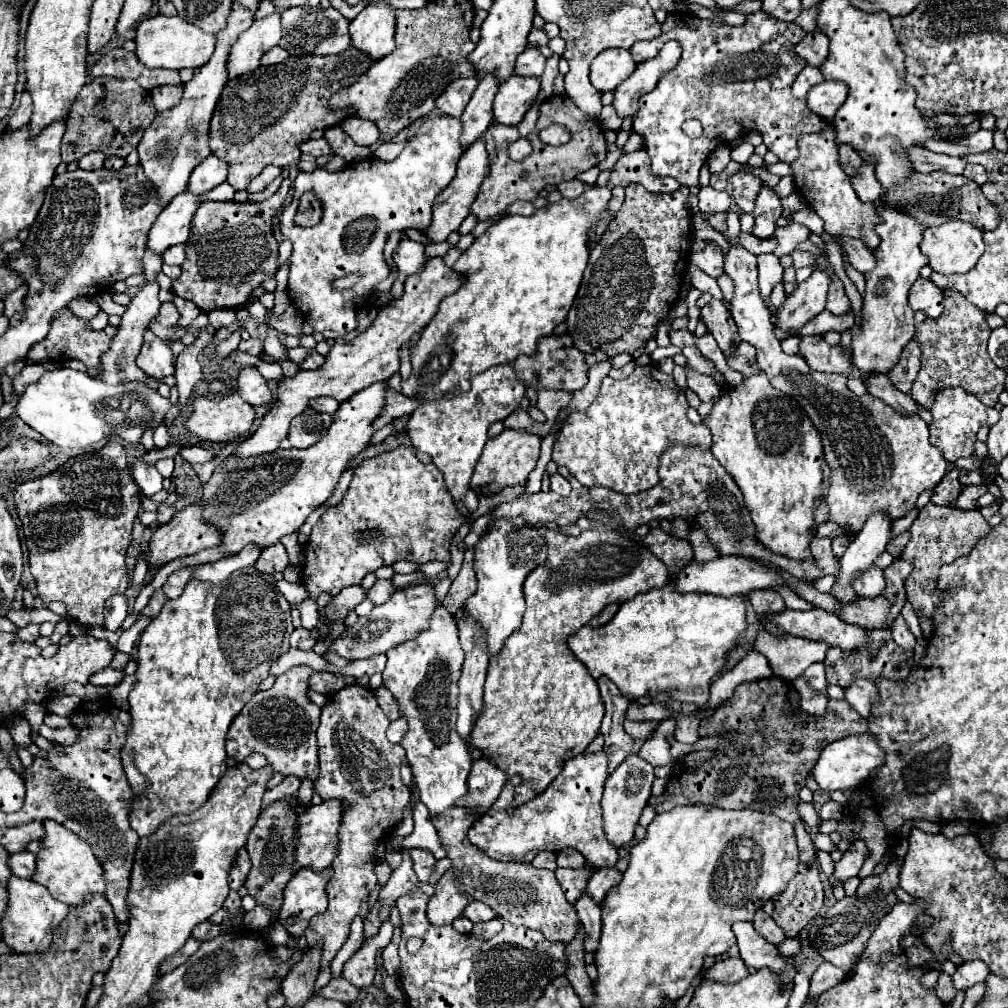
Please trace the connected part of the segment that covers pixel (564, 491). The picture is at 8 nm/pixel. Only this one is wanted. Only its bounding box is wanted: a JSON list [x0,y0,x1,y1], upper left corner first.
[551,474,571,496]

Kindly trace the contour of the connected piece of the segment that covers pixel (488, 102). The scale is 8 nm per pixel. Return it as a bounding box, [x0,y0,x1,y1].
[459,74,499,150]

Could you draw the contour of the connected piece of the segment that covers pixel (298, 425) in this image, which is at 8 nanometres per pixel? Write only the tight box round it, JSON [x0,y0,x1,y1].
[287,408,333,450]

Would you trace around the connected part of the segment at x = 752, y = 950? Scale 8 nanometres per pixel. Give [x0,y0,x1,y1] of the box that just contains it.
[733,922,795,984]

